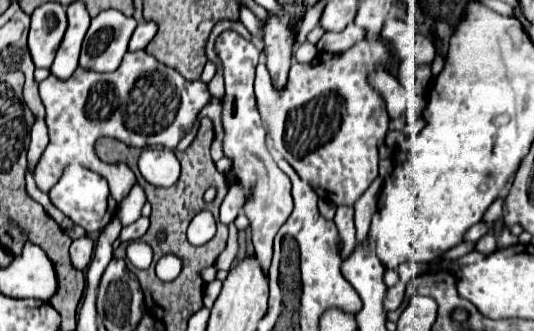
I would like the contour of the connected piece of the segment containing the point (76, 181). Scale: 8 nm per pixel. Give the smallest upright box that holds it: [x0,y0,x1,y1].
[49,163,117,233]

